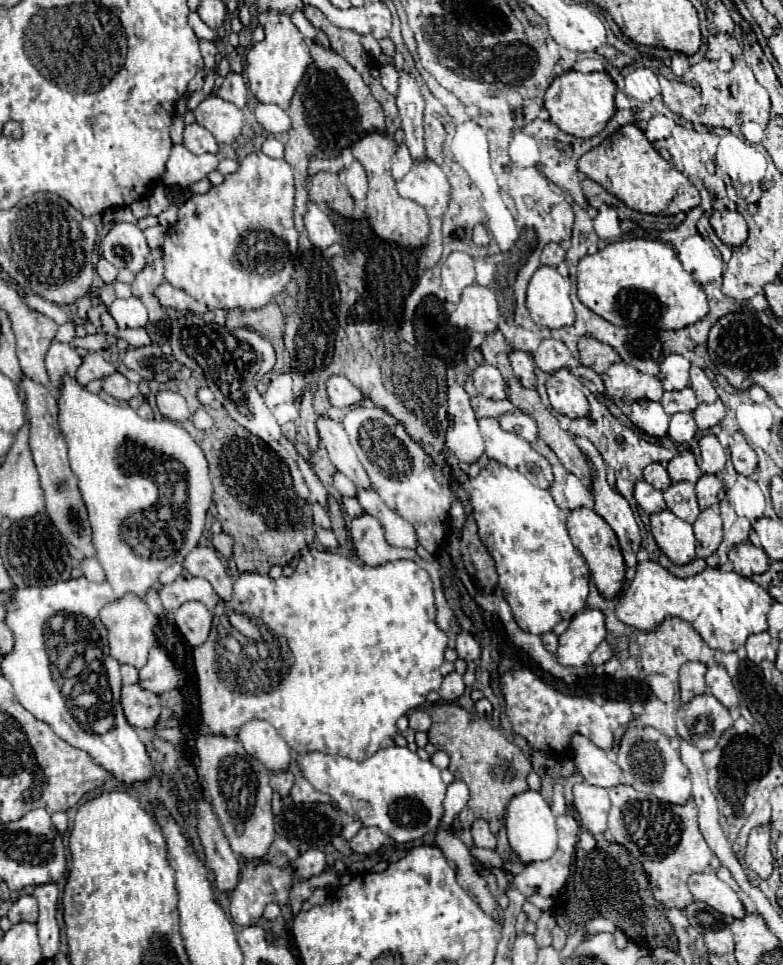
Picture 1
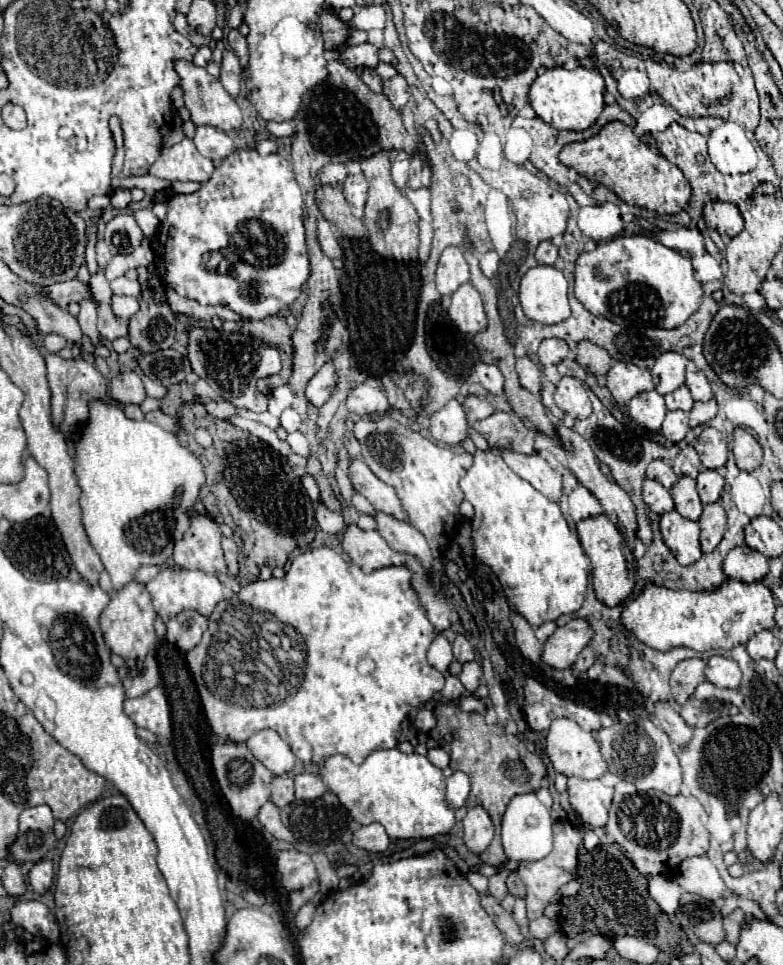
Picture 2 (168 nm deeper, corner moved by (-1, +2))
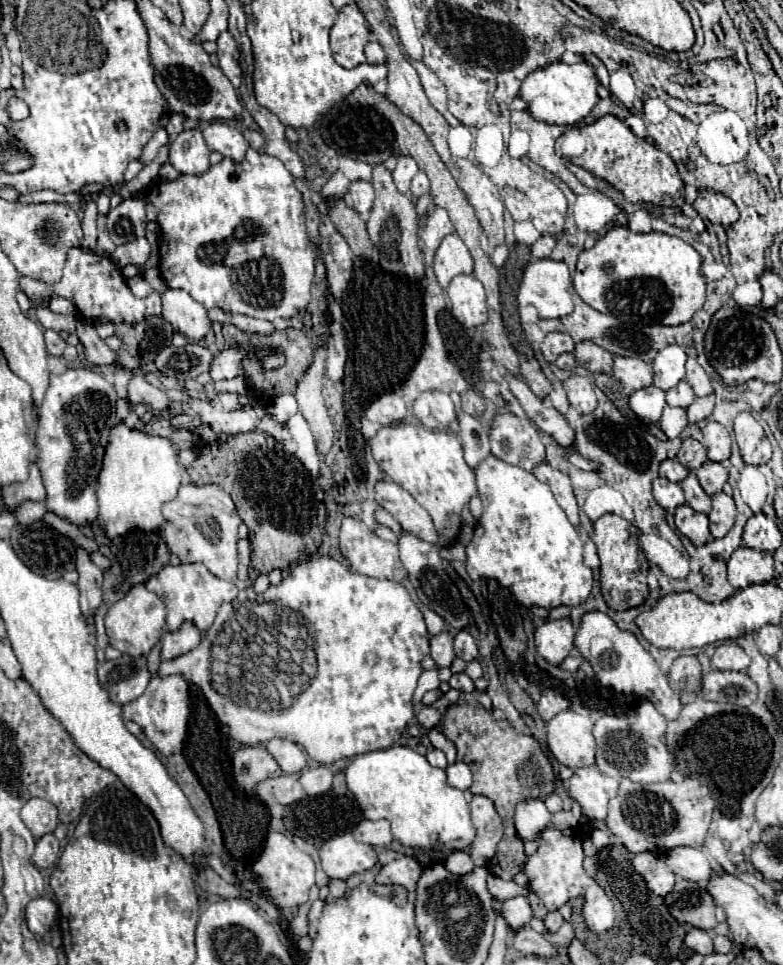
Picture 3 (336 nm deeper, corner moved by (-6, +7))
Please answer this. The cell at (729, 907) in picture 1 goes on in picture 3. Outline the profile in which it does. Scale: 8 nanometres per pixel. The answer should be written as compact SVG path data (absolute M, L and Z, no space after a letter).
M673 847L673 851L665 853L665 863L675 875L687 881L705 883L713 875L709 859L695 847Z

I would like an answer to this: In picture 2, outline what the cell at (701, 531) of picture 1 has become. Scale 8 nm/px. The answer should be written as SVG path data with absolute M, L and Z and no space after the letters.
M706 504L700 516L702 552L712 552L726 532L726 512L720 504Z

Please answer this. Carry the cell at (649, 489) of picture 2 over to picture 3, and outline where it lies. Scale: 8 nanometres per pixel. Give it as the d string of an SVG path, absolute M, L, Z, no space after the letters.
M657 477L653 481L653 497L667 511L685 505L685 495L683 495L681 485L671 483L669 479L663 479L663 477Z

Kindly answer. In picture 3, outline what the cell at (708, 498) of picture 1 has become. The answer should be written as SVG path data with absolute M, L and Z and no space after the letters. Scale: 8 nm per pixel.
M707 461L705 465L701 465L695 471L695 475L707 495L715 495L715 493L723 491L723 485L727 481L727 469L715 461Z

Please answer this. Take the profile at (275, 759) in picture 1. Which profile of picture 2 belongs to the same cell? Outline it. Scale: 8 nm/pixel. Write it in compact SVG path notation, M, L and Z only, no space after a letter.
M270 728L252 734L248 738L246 746L276 776L288 774L294 768L296 756L288 748L288 744L280 738L280 734Z

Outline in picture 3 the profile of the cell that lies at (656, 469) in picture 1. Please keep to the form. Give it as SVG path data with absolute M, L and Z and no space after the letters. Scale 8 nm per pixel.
M667 459L659 467L659 475L673 483L681 483L689 475L689 469L685 465L681 465L677 459Z

